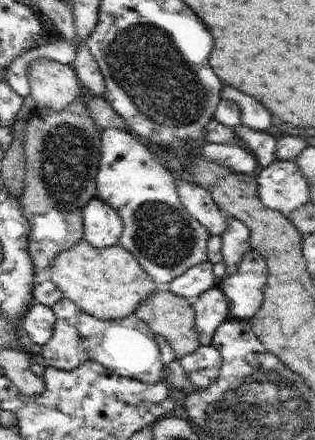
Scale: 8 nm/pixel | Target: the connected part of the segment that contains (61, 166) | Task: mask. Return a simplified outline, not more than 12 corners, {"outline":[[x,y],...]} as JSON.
{"outline":[[88,107],[25,125],[19,201],[34,273],[84,238],[103,127]]}

